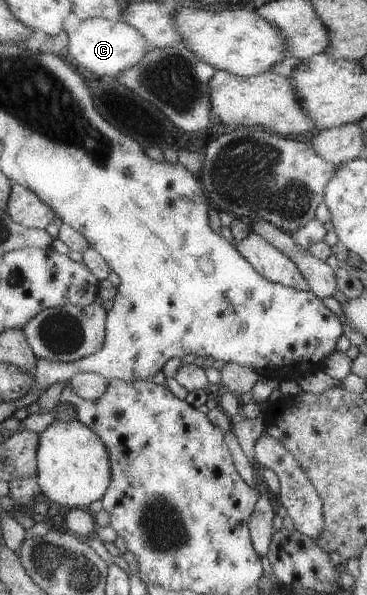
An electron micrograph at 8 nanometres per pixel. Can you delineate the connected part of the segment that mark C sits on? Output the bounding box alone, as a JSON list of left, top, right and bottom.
[66,17,153,76]

